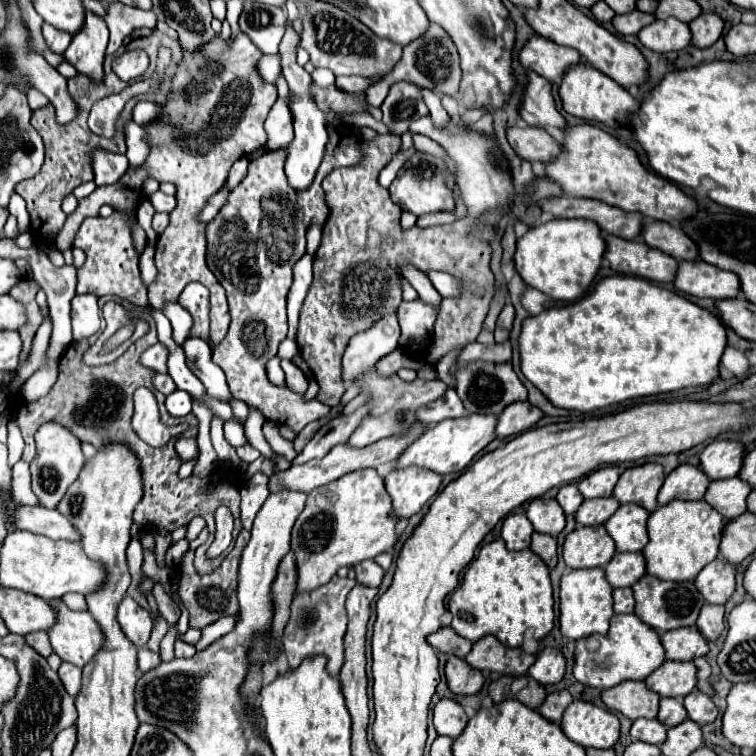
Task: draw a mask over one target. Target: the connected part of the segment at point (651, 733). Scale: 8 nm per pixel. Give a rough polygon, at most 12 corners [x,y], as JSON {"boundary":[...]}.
{"boundary":[[635,719],[635,741],[661,745],[667,727],[657,719]]}

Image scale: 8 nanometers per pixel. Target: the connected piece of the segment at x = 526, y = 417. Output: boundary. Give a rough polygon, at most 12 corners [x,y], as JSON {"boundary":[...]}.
{"boundary":[[529,401],[511,403],[499,415],[499,439],[531,429],[543,411]]}

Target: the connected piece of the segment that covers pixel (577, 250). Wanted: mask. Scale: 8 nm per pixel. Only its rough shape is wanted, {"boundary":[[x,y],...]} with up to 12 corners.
{"boundary":[[551,219],[517,239],[523,281],[557,301],[591,287],[605,237]]}

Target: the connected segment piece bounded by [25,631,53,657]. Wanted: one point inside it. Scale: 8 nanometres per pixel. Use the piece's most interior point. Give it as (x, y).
(40, 642)

